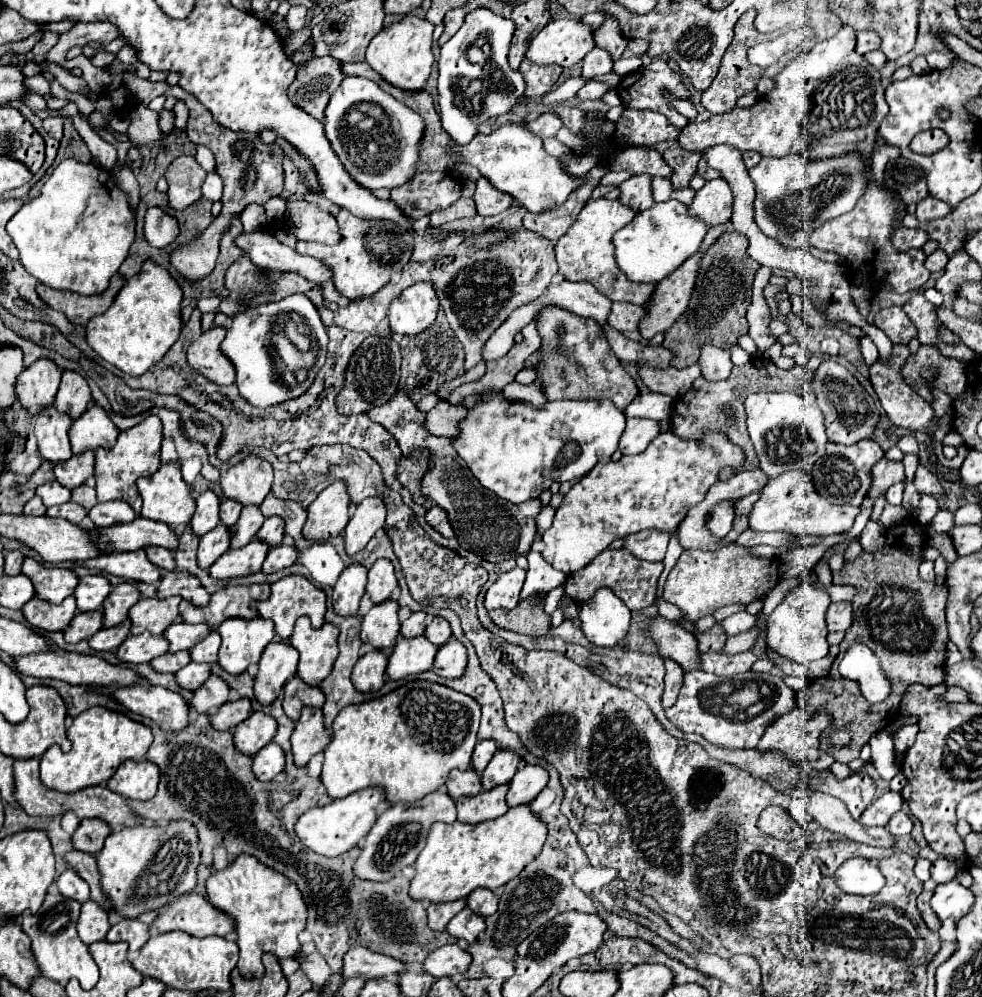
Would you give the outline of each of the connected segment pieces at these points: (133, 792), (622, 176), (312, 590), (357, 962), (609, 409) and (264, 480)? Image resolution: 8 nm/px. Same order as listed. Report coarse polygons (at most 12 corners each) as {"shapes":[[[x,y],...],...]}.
{"shapes":[[[126,761],[108,789],[146,801],[160,771],[150,761]],[[610,171],[600,185],[620,185],[632,177],[627,171]],[[302,575],[272,585],[256,601],[260,617],[274,621],[288,641],[296,619],[324,625],[326,595]],[[366,947],[346,953],[342,981],[396,977],[404,963]],[[482,391],[452,439],[520,505],[618,449],[612,401]],[[248,455],[222,479],[226,499],[262,505],[272,489],[268,461]]]}

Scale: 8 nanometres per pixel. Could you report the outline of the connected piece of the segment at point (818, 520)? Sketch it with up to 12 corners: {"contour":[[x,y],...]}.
{"contour":[[802,471],[766,483],[752,531],[834,535],[860,507],[832,505]]}

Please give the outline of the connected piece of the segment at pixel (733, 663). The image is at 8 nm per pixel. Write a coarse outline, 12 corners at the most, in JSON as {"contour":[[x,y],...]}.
{"contour":[[752,651],[700,655],[700,669],[732,677],[752,669]]}

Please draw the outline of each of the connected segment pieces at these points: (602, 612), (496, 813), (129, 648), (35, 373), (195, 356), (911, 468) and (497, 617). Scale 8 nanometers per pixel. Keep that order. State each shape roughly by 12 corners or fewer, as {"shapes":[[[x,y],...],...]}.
{"shapes":[[[610,589],[578,603],[584,635],[616,647],[628,635],[630,609]],[[508,785],[456,799],[460,823],[496,819],[508,811]],[[128,637],[116,657],[122,663],[150,663],[168,651],[164,637]],[[38,359],[18,375],[16,395],[30,415],[54,405],[60,369]],[[224,327],[202,333],[186,351],[188,365],[218,385],[234,383],[222,355]],[[904,453],[902,463],[906,467],[906,481],[914,479],[918,467],[918,455]],[[532,597],[510,611],[494,609],[492,623],[502,629],[546,637],[550,617]]]}

